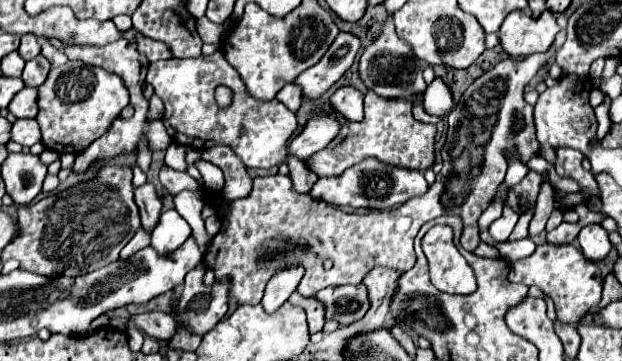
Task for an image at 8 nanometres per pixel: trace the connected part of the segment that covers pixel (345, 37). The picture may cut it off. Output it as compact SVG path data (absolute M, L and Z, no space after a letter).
M339 33L323 59L301 73L295 83L301 87L301 95L309 101L321 99L331 85L335 85L343 73L353 65L361 41L351 33Z

